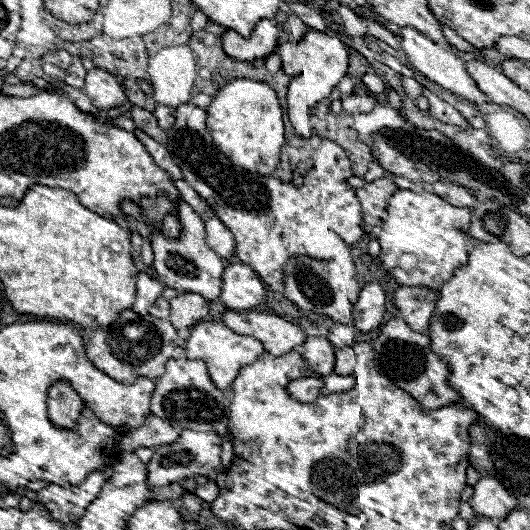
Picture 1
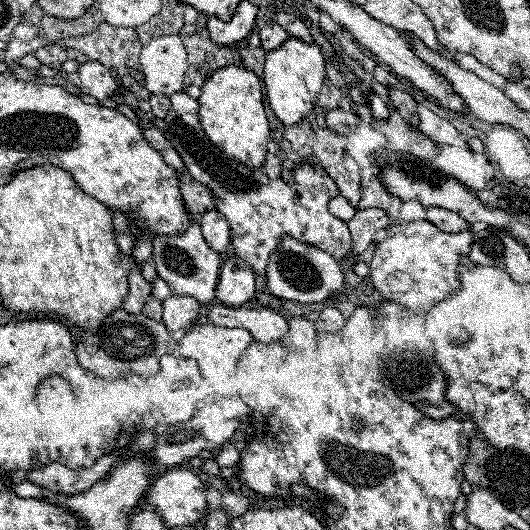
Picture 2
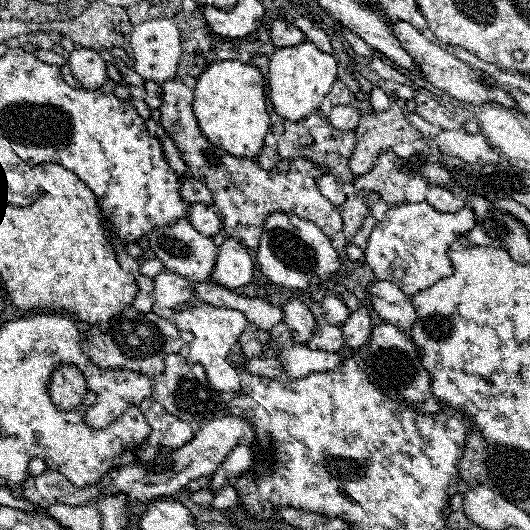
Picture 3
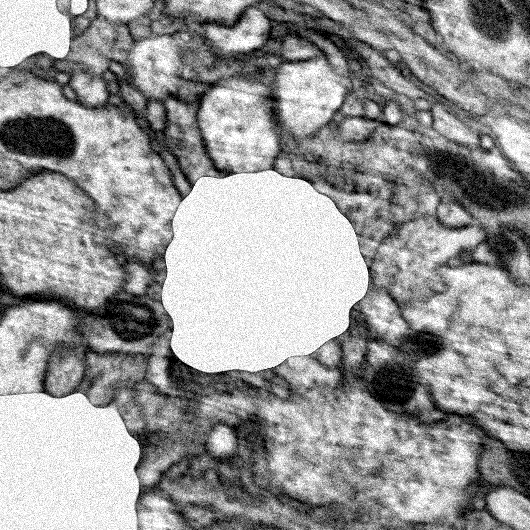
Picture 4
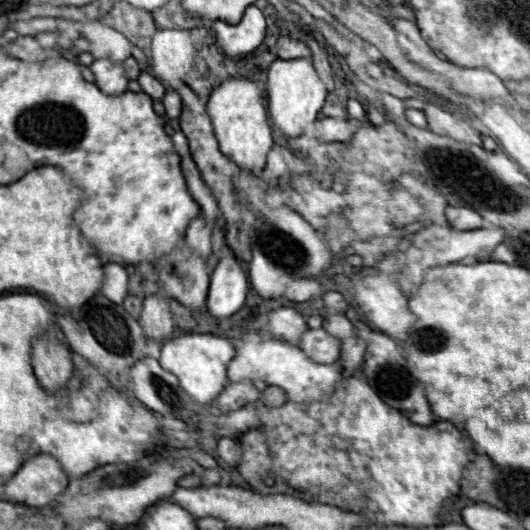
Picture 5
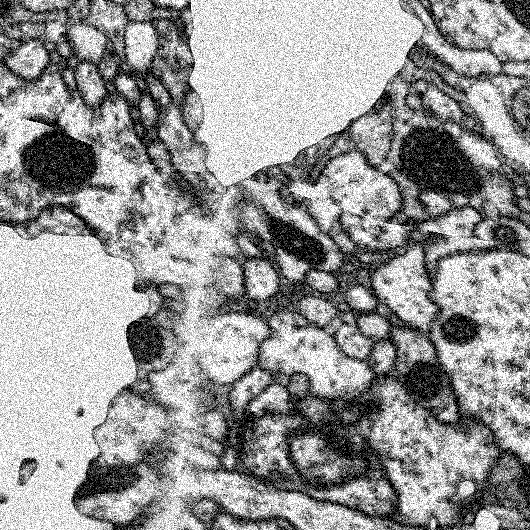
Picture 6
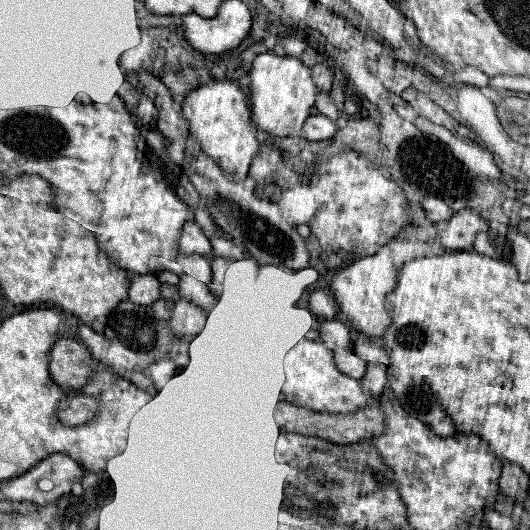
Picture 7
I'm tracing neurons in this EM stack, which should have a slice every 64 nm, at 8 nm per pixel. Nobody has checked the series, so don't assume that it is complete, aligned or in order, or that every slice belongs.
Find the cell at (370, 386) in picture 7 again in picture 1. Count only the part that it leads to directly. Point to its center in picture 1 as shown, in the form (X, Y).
(367, 315)

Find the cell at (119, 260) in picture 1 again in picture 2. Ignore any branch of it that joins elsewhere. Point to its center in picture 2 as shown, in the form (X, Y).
(41, 239)

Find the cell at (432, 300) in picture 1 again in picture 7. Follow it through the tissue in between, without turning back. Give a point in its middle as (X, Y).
(359, 289)

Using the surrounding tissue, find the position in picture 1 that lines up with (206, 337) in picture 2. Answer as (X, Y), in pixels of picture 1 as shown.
(212, 341)

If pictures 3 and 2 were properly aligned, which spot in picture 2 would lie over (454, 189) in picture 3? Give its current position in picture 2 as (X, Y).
(456, 210)

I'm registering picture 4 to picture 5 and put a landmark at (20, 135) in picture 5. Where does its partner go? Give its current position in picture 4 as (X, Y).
(10, 146)

